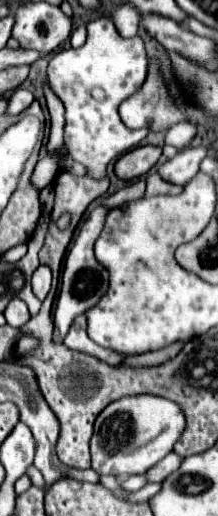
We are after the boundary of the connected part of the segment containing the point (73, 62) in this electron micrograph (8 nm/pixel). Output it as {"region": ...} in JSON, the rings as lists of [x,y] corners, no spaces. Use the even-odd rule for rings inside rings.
{"region":[[[107,17],[87,23],[87,41],[83,47],[61,49],[53,55],[47,69],[47,81],[55,95],[65,105],[65,145],[71,159],[83,163],[89,175],[101,179],[106,176],[107,165],[139,145],[149,129],[127,129],[119,119],[119,105],[135,95],[147,79],[147,55],[143,39],[119,37],[115,25]]]}

